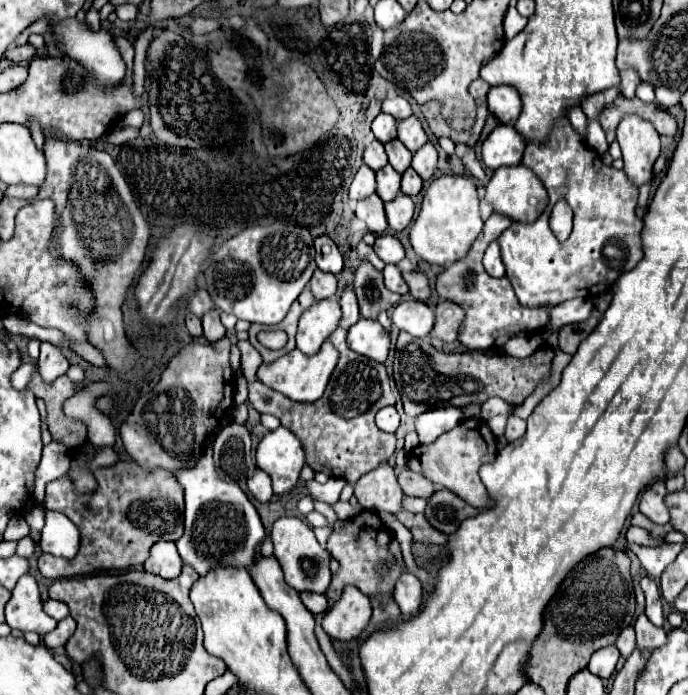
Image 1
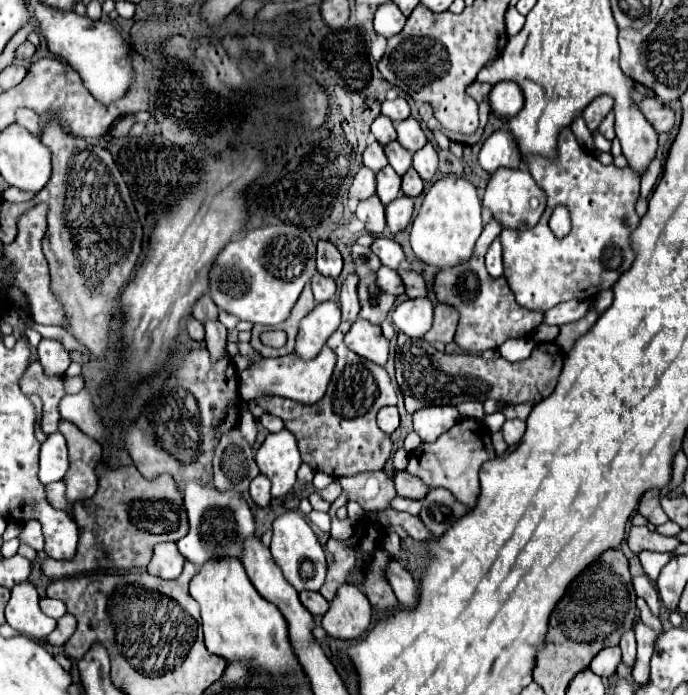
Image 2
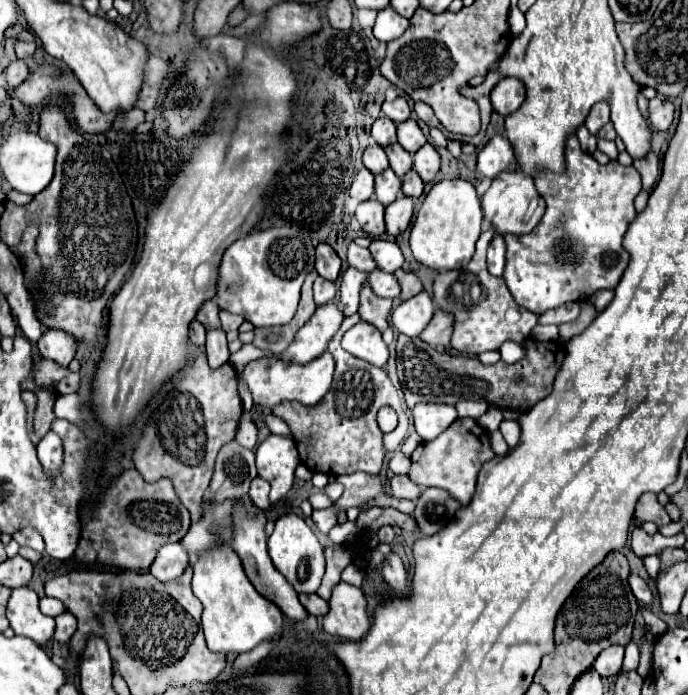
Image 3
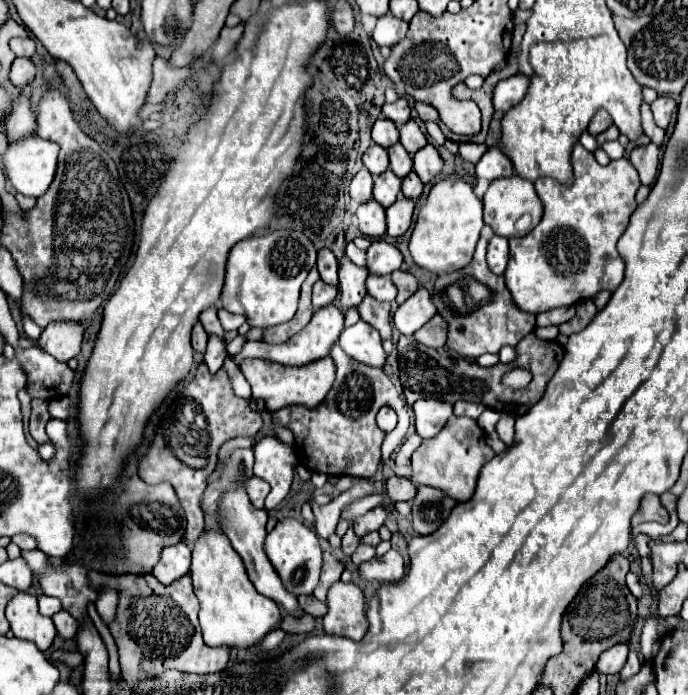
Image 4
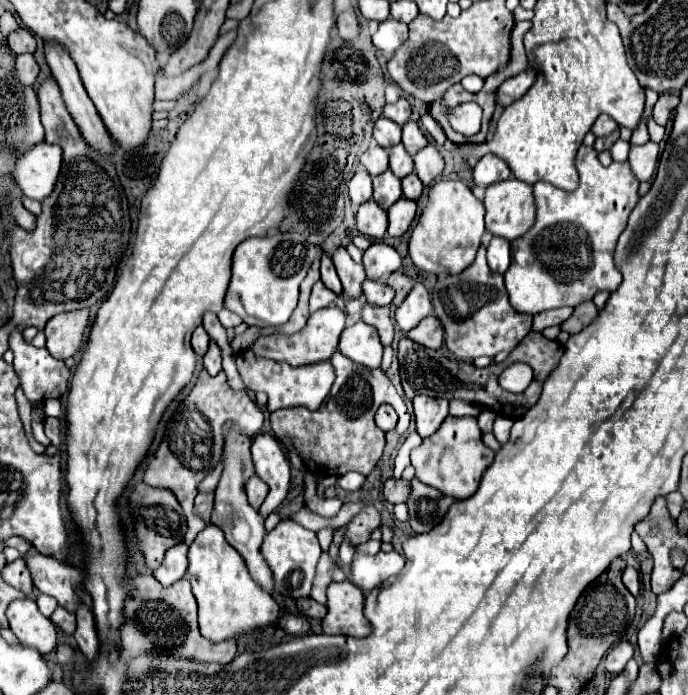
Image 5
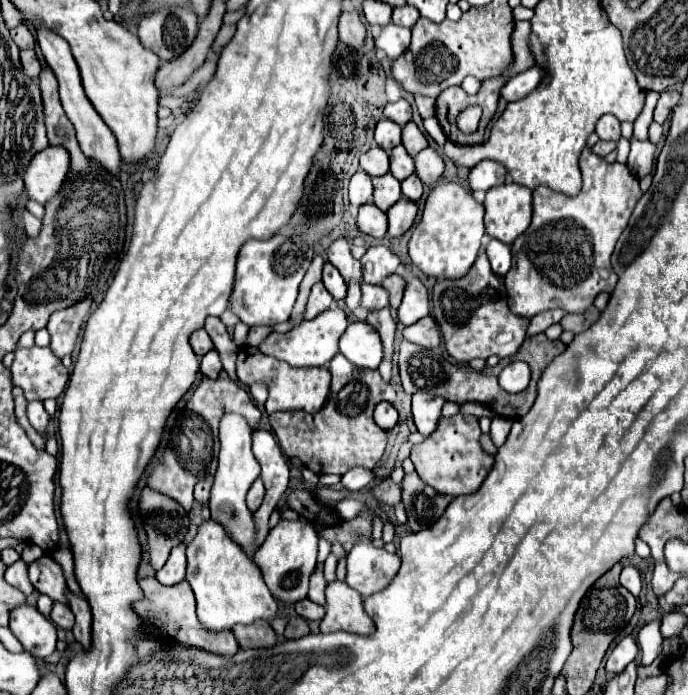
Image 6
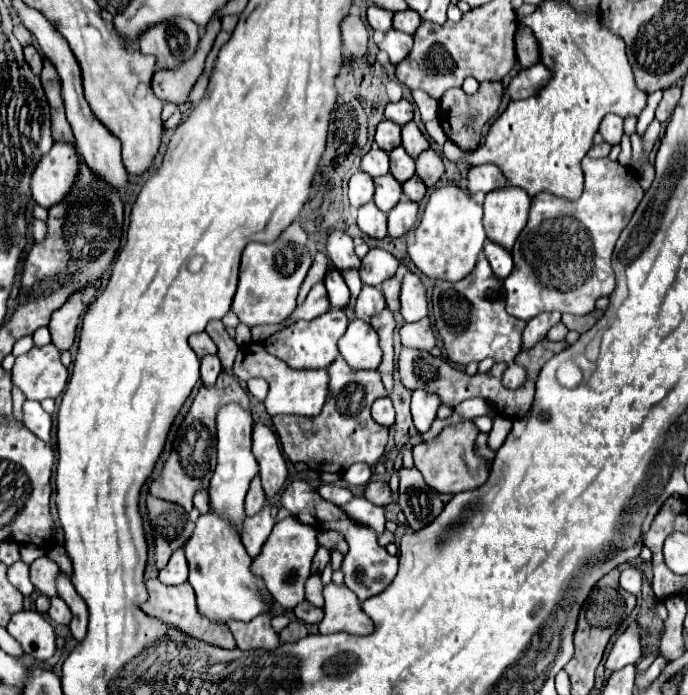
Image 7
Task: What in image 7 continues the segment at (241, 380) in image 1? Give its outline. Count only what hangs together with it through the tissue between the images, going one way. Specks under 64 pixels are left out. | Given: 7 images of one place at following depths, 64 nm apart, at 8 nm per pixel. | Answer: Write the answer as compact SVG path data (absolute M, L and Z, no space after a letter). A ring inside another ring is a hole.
M246 344L240 348L232 374L240 380L264 378L270 384L268 396L264 400L266 412L274 414L300 414L300 416L318 416L324 400L328 396L328 372L326 370L294 370L284 364L280 358L268 354L262 344Z

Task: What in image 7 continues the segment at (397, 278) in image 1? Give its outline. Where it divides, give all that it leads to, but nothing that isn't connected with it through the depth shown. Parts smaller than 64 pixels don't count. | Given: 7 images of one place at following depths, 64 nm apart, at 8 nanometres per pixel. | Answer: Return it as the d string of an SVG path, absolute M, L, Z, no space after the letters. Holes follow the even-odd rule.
M364 284L362 292L356 300L356 316L358 318L370 318L370 316L382 312L384 308L386 308L386 300L384 300L382 290L376 286Z

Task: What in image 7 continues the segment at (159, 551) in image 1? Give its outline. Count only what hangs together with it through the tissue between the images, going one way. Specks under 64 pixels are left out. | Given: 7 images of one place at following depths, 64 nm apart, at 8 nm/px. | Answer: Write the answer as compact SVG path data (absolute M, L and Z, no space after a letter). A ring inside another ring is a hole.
M178 548L172 554L166 568L160 570L158 580L162 584L180 584L180 582L188 580L188 564L186 564L186 556L184 556L184 548Z

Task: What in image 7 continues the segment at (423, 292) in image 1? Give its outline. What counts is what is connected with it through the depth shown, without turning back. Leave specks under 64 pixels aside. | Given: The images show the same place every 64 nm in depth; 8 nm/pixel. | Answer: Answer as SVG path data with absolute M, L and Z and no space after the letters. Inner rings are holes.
M392 276L390 280L386 280L382 284L382 292L386 296L386 304L392 312L396 312L400 308L400 280L396 276Z

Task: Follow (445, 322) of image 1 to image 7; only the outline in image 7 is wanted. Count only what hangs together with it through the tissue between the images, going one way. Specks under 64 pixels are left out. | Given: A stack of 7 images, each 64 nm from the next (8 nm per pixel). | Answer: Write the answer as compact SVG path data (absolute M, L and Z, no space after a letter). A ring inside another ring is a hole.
M422 318L418 322L404 324L400 328L400 338L402 338L402 346L410 346L416 350L430 352L436 346L436 336L434 336L430 318Z

